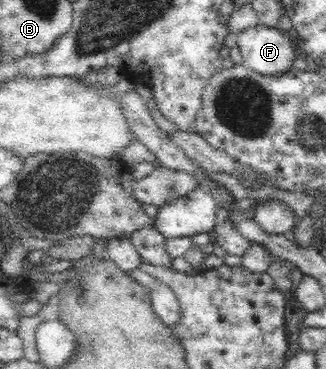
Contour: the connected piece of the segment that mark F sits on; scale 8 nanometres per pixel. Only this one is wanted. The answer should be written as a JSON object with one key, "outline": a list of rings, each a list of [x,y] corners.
{"outline":[[[257,24],[255,27],[240,31],[236,43],[242,53],[243,64],[261,75],[281,75],[293,68],[295,40],[276,27]]]}

